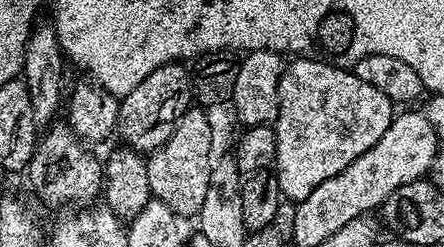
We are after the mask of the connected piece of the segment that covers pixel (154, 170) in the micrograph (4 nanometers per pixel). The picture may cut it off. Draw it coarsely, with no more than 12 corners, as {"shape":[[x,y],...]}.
{"shape":[[191,107],[146,163],[151,194],[184,219],[208,195],[216,153]]}

